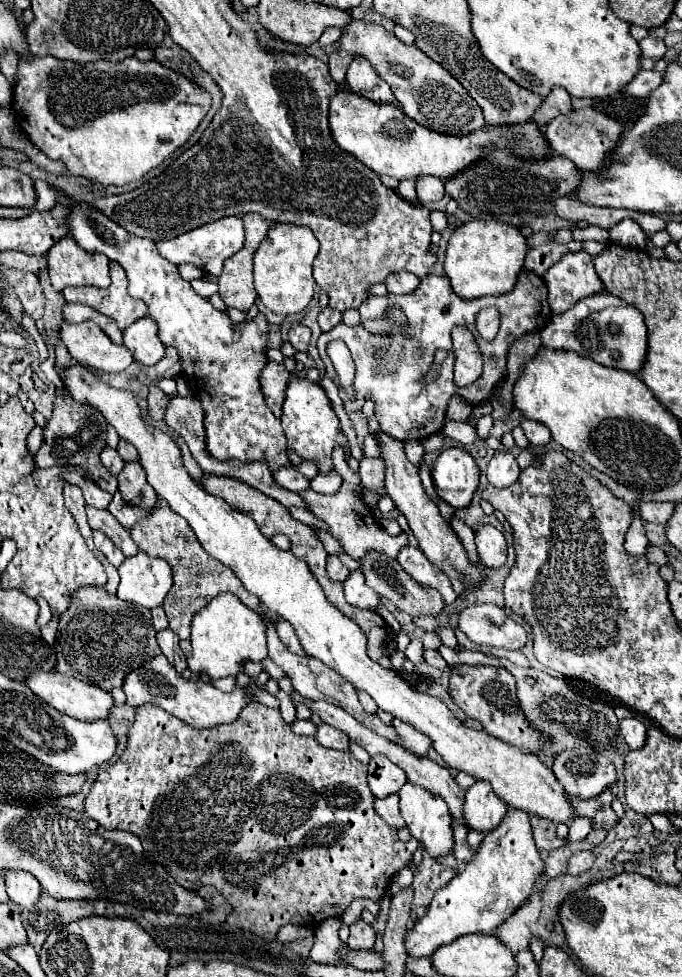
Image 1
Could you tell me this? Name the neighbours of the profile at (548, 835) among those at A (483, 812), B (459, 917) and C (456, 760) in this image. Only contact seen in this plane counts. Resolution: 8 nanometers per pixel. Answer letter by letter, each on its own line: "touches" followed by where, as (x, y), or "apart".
A: apart
B: touches (532, 836)
C: touches (545, 820)

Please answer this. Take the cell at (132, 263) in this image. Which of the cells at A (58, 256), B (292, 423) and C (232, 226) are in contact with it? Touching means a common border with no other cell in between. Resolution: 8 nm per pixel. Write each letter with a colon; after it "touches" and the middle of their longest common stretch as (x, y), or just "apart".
A: touches (87, 249)
B: touches (284, 434)
C: touches (164, 256)

